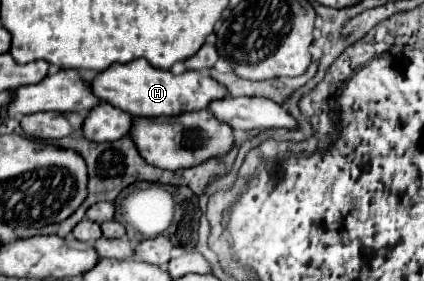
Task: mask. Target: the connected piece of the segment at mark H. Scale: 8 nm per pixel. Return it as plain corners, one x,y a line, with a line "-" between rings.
143,59
131,63
115,63
109,69
97,73
91,79
91,91
99,101
109,103
131,117
159,117
159,115
179,115
185,111
205,109
209,101
225,97
225,87
213,81
207,71
185,71
175,75
165,69
155,69

